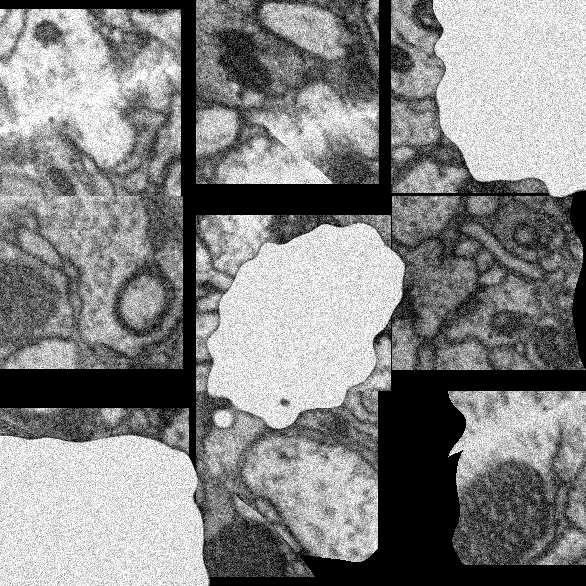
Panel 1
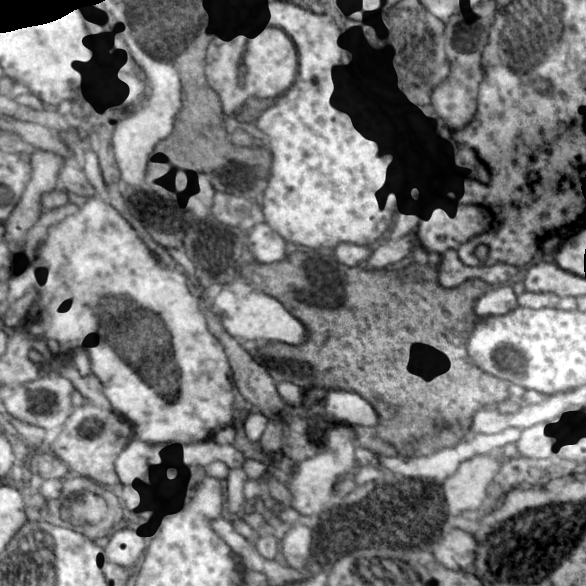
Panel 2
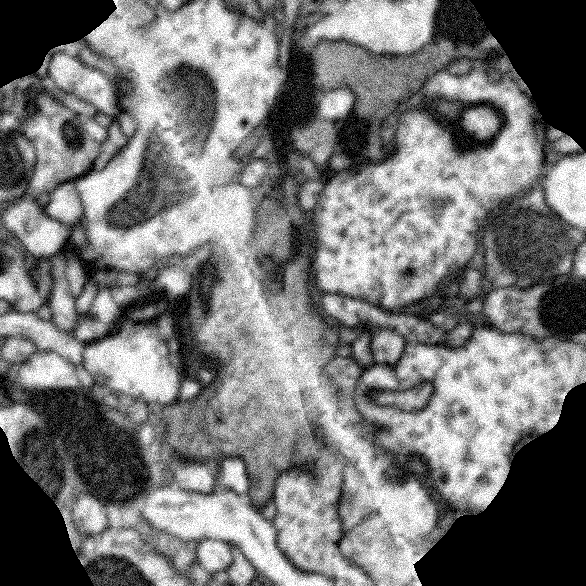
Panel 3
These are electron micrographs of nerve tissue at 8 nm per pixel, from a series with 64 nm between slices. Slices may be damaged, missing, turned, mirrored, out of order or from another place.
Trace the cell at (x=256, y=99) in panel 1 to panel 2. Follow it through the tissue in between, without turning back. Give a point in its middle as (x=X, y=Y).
(x=353, y=255)

